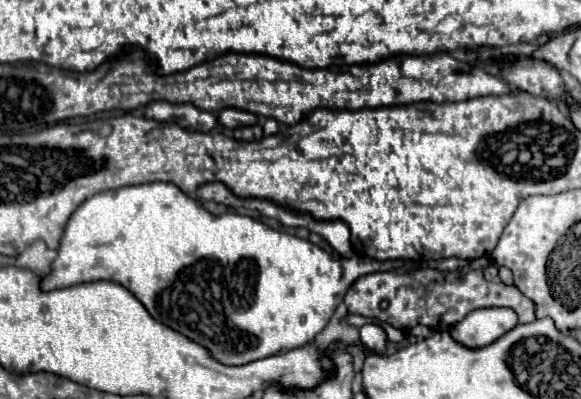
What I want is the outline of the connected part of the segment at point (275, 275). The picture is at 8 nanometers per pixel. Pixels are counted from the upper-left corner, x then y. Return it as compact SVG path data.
M152 182L98 192L80 204L66 224L58 256L52 272L42 280L42 290L98 280L118 282L144 304L154 320L204 346L220 364L242 366L280 350L304 346L322 332L354 280L346 276L344 264L362 264L362 274L386 270L384 262L368 256L352 256L340 262L310 240L278 232L250 216L234 212L214 216L176 184Z

